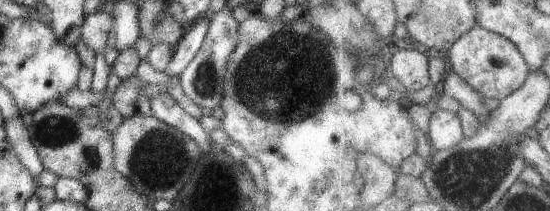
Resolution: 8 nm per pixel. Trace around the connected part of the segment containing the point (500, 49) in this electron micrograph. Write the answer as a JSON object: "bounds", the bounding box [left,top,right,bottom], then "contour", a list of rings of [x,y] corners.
{"bounds":[449,24,532,101],"contour":[[[481,24],[465,34],[450,49],[449,62],[486,97],[497,98],[500,101],[521,89],[532,72],[532,65],[514,41]]]}

